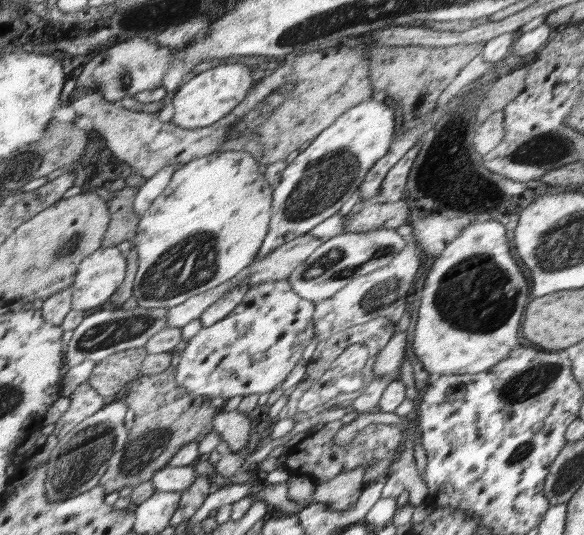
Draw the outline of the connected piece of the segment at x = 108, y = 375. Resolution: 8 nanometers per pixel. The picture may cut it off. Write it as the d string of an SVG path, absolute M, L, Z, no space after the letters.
M143 347L127 349L97 361L90 377L89 386L108 400L128 383L139 376L140 366L148 355Z

